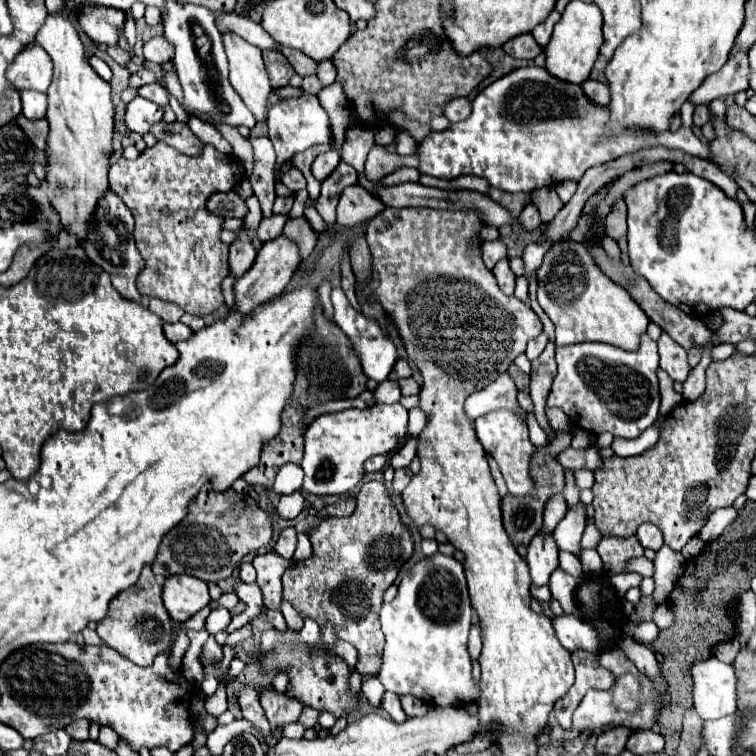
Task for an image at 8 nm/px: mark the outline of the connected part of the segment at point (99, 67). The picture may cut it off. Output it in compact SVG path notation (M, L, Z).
M91 56L91 58L89 58L89 64L91 64L91 68L93 68L93 70L103 78L103 80L107 80L107 82L111 80L111 70L109 70L109 66L107 66L101 58Z

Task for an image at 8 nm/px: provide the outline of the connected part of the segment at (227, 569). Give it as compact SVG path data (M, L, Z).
M205 484L197 494L197 498L191 500L187 516L173 530L169 530L169 534L165 534L165 538L161 540L151 570L153 574L165 578L173 574L191 574L205 582L219 582L231 576L231 572L241 564L245 554L257 552L259 548L267 546L269 540L271 540L271 520L249 494L237 494L235 490L213 492L209 484Z

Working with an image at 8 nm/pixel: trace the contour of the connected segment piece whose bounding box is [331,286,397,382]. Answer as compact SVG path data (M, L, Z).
M335 286L331 290L331 302L333 302L333 308L335 308L335 324L343 330L343 334L349 338L351 346L353 346L353 352L359 356L359 362L361 362L361 368L365 372L367 378L375 380L375 382L383 382L389 372L393 370L393 364L397 362L397 352L395 352L395 344L383 336L383 330L379 328L379 324L375 320L367 320L361 312L353 310L351 304L347 302L347 296L343 294L343 290L339 286Z

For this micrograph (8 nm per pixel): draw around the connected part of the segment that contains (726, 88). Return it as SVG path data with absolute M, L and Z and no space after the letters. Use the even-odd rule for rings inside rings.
M739 50L735 52L721 70L713 72L705 78L705 82L695 90L695 94L689 98L695 104L709 104L715 98L735 94L739 90L749 88L749 60L747 52Z

